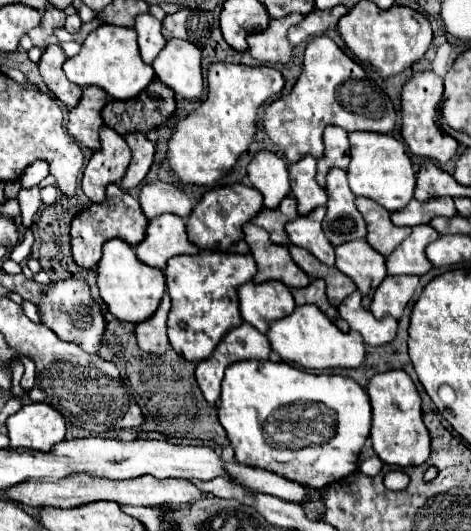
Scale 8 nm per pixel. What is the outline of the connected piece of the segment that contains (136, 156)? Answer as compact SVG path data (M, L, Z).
M143 132L127 134L125 142L131 148L131 164L129 164L129 168L127 168L127 172L125 172L123 180L121 180L121 188L131 190L137 184L141 184L141 180L149 172L149 168L153 164L155 146L153 146L153 142L147 140L147 136Z

